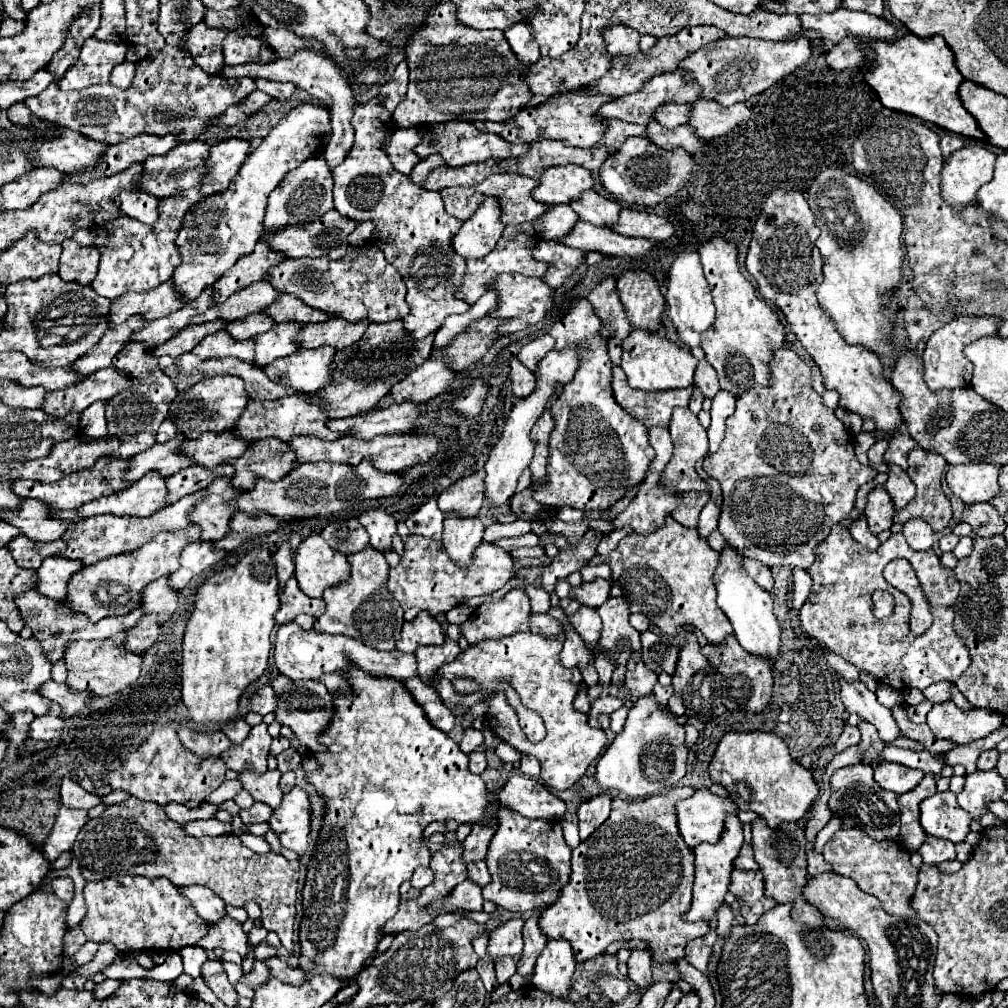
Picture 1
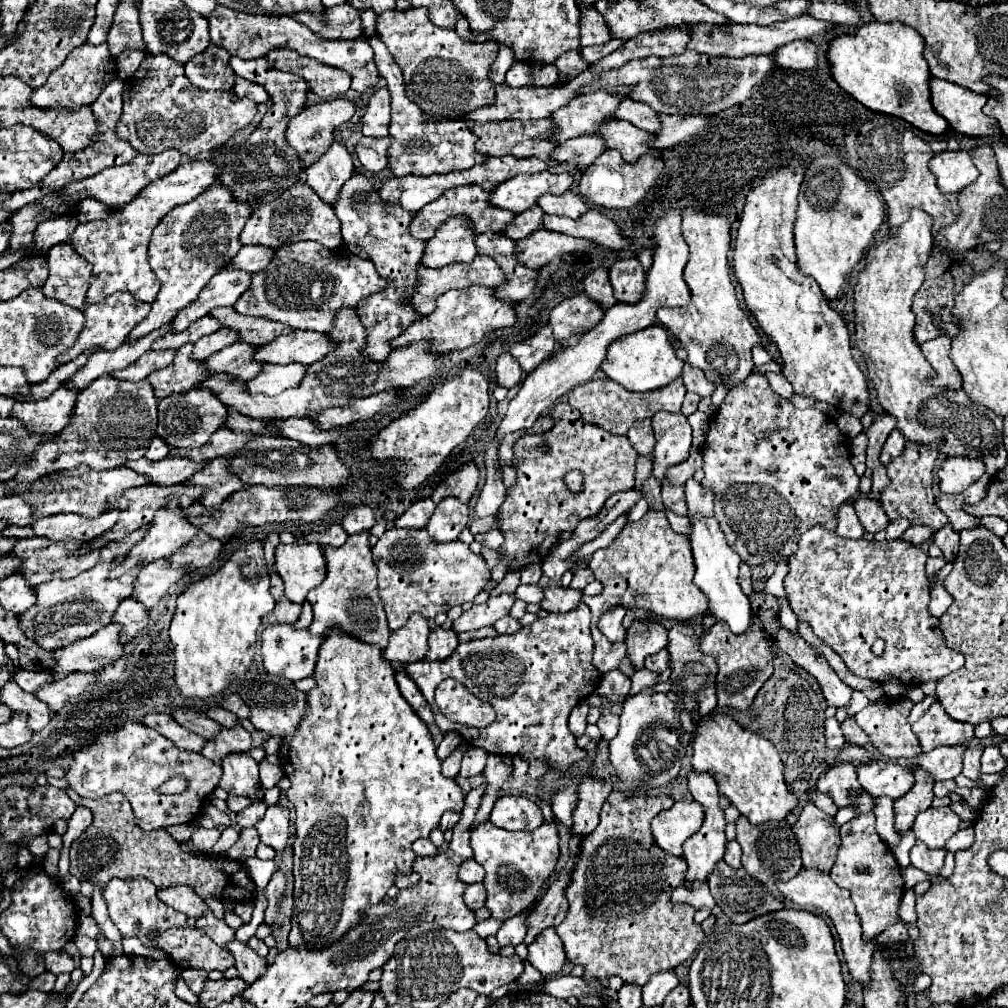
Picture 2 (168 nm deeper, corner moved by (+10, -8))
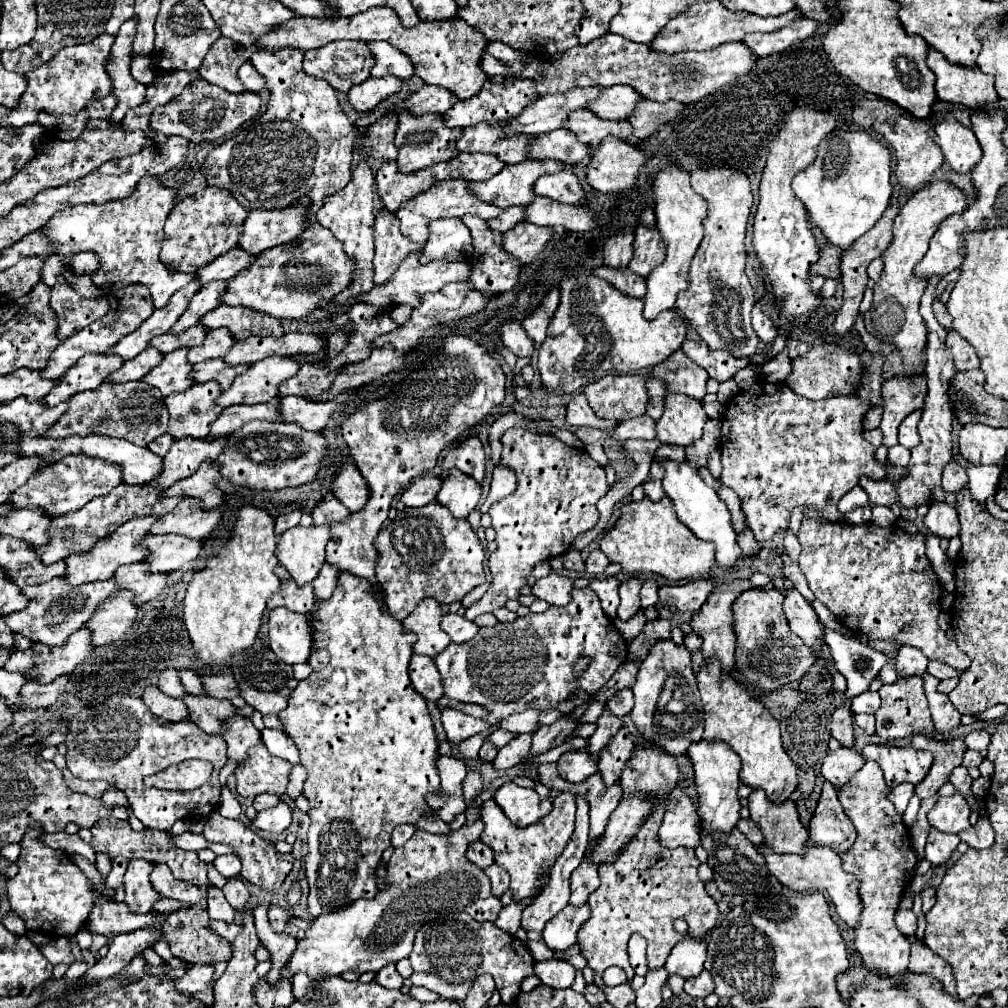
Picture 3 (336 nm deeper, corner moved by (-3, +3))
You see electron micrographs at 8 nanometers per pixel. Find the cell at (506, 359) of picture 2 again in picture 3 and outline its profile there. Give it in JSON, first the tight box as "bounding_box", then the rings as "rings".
{"bounding_box":[501,323,535,359],"rings":[[[505,323],[501,329],[501,341],[503,345],[513,351],[515,357],[523,359],[523,357],[531,357],[535,347],[533,347],[533,341],[527,337],[527,333],[523,331],[521,323]]]}

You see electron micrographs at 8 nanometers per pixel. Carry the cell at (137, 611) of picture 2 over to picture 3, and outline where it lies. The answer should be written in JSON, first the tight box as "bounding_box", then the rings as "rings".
{"bounding_box":[85,589,139,645],"rings":[[[125,589],[123,593],[119,593],[119,597],[115,597],[115,601],[105,601],[103,609],[99,609],[99,613],[95,613],[91,621],[87,621],[85,627],[93,631],[95,645],[113,643],[131,629],[139,611],[133,599],[135,593]]]}

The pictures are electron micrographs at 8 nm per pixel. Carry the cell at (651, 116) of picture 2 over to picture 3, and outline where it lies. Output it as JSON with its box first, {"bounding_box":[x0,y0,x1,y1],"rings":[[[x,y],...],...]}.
{"bounding_box":[587,85,645,121],"rings":[[[615,85],[615,87],[603,89],[603,97],[599,97],[595,105],[587,105],[587,109],[591,109],[597,117],[619,121],[619,119],[631,117],[635,111],[635,105],[643,99],[645,97],[641,97],[635,89],[627,85]]]}

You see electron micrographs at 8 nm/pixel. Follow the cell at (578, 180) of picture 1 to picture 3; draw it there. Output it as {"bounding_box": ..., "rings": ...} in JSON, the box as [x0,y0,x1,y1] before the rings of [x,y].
{"bounding_box":[475,159,565,207],"rings":[[[527,159],[523,163],[505,165],[495,177],[475,183],[475,195],[487,203],[499,207],[529,205],[535,199],[535,181],[549,173],[565,171],[559,161],[535,161]]]}

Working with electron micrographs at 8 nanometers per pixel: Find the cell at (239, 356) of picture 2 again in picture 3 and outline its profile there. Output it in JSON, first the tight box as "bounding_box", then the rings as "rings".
{"bounding_box":[193,359,251,391],"rings":[[[207,359],[193,365],[193,379],[197,383],[217,381],[223,391],[227,391],[237,375],[247,371],[251,365],[229,365],[225,359]]]}

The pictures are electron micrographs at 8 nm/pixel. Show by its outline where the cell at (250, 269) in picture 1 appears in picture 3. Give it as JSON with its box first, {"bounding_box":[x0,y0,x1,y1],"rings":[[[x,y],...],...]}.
{"bounding_box":[171,281,227,333],"rings":[[[211,281],[203,289],[199,289],[199,293],[195,293],[189,307],[185,309],[185,313],[173,325],[171,333],[183,333],[189,327],[197,325],[205,313],[209,313],[211,309],[215,309],[221,303],[221,295],[225,291],[227,291],[227,281]]]}

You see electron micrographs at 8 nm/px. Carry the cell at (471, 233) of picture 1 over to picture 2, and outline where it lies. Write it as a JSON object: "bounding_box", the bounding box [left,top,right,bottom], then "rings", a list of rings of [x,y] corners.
{"bounding_box":[422,216,478,268],"rings":[[[454,216],[438,228],[438,232],[426,242],[422,266],[444,268],[454,262],[470,262],[478,254],[474,244],[474,230],[466,226],[466,220]]]}

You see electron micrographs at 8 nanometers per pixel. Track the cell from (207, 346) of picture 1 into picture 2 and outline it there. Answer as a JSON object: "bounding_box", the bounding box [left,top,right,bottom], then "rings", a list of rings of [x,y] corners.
{"bounding_box":[148,344,206,400],"rings":[[[190,344],[178,348],[172,364],[168,364],[160,372],[152,372],[148,376],[148,382],[152,384],[158,400],[178,394],[178,392],[188,392],[190,388],[194,388],[198,382],[204,380],[204,376],[206,376],[204,362],[190,360],[192,348],[194,346],[190,346]]]}

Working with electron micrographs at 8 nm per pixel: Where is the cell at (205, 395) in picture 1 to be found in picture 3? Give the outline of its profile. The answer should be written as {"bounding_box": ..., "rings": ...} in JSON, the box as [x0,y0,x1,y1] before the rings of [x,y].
{"bounding_box":[165,381,223,439],"rings":[[[207,381],[191,385],[183,393],[173,393],[165,397],[165,407],[171,415],[169,435],[173,435],[175,439],[205,439],[209,435],[211,423],[223,411],[223,407],[217,403],[219,395],[219,383]]]}

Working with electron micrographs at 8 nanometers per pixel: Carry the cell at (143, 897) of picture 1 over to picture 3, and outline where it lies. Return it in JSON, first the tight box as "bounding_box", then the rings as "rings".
{"bounding_box":[123,859,161,913],"rings":[[[131,859],[127,873],[123,877],[125,887],[125,905],[131,913],[149,913],[151,907],[161,899],[161,895],[153,889],[149,875],[153,871],[153,863],[145,859]]]}

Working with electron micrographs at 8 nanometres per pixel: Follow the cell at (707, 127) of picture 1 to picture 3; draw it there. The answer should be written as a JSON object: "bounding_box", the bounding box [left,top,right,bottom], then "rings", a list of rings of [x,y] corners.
{"bounding_box":[631,101,685,139],"rings":[[[641,101],[631,115],[631,125],[633,125],[633,137],[635,139],[647,139],[653,135],[661,125],[671,123],[677,119],[677,115],[685,109],[683,103],[679,101],[667,101],[667,103],[657,103],[657,101]]]}

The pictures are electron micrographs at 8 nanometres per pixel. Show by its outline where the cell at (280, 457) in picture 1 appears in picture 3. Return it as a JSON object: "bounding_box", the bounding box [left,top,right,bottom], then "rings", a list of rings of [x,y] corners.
{"bounding_box":[165,461,223,509],"rings":[[[203,461],[199,471],[195,471],[191,477],[179,479],[173,487],[165,489],[165,497],[173,495],[197,497],[201,501],[201,509],[213,509],[223,503],[223,491],[217,487],[219,479],[221,473],[213,465],[213,461]]]}

